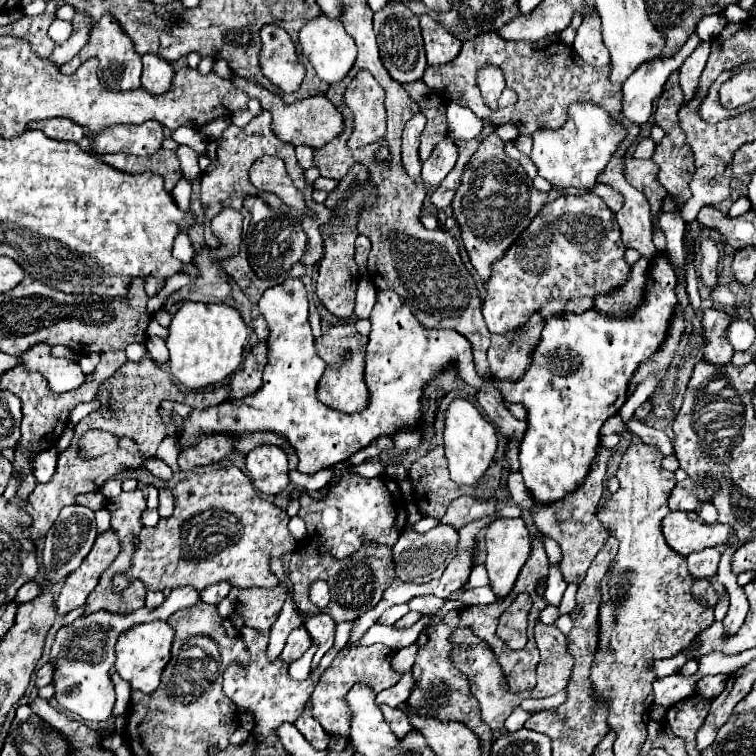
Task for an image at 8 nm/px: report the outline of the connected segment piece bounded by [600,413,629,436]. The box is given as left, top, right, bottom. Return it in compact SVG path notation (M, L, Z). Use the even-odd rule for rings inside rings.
M618 413L609 418L603 424L600 434L601 436L607 436L612 434L612 431L614 430L629 430L628 427L623 424L623 421Z

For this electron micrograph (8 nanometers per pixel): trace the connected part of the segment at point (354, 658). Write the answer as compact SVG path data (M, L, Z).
M381 643L369 645L369 647L353 647L353 649L343 649L337 653L337 657L333 659L333 663L325 669L319 685L313 691L311 697L311 715L315 721L321 723L321 727L329 733L329 735L341 735L349 739L349 721L351 721L351 709L347 707L347 693L355 683L363 683L367 687L371 687L371 691L377 695L383 689L389 689L393 685L399 683L401 673L393 669L391 659L397 653L397 649L385 647Z

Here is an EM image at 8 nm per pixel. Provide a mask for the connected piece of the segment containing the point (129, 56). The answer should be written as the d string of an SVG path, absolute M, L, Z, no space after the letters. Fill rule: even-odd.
M105 13L93 27L91 39L87 45L99 45L99 77L101 83L109 89L139 89L141 87L141 55L135 53L135 43L123 27L117 23L117 19L111 13Z

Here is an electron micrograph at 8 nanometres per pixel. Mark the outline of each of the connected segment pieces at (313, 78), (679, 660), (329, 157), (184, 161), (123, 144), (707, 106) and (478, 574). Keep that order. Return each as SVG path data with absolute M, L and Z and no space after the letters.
M301 59L301 61L303 61L303 65L307 67L307 75L305 75L299 91L295 91L295 93L291 93L291 95L287 95L287 93L277 93L277 95L281 95L283 101L287 101L287 103L295 103L295 101L305 99L305 97L311 97L311 95L325 95L327 89L329 89L329 85L327 85L325 81L319 81L319 77L317 77L315 69L309 65L309 61L307 61L307 59Z
M685 651L685 653L675 655L675 657L673 657L673 659L669 659L669 661L659 661L659 663L655 663L655 665L653 665L655 675L663 677L663 675L673 675L673 673L677 673L677 671L683 667L683 663L689 659L687 655L689 655L689 653Z
M346 105L344 106L343 117L346 126L343 135L337 137L337 141L333 141L331 145L315 151L315 167L321 171L323 177L343 179L349 173L349 167L353 163L367 167L367 161L373 157L375 149L379 149L383 145L383 139L381 139L379 143L373 143L373 145L367 145L367 147L354 150L347 147L347 139L352 134L353 114Z
M181 145L177 149L177 157L181 159L181 167L183 167L183 173L189 181L197 181L201 177L201 169L199 169L199 163L197 163L197 153L187 147L187 145Z
M145 121L143 125L115 127L105 129L103 133L95 133L91 151L95 155L123 151L139 157L151 157L161 149L163 141L165 141L163 127L157 121Z
M725 71L725 73L721 73L719 75L719 79L711 85L711 89L709 89L709 95L705 97L705 101L701 103L701 107L699 107L699 115L707 121L707 123L719 123L719 121L723 121L723 119L729 119L729 117L735 117L735 115L739 115L743 110L740 109L723 109L721 107L721 103L719 103L719 85L727 79L727 77L731 77L731 73L729 71Z
M477 564L471 571L467 583L462 587L462 591L470 590L475 587L489 585L489 578L484 564Z

